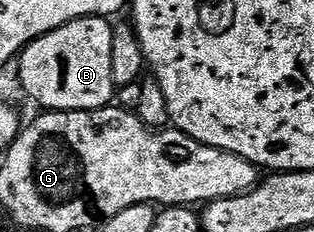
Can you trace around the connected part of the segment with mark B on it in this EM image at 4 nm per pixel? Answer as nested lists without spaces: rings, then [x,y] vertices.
[[[82,17],[31,42],[18,58],[19,81],[43,111],[106,109],[116,100],[113,77],[113,25],[106,17]]]

